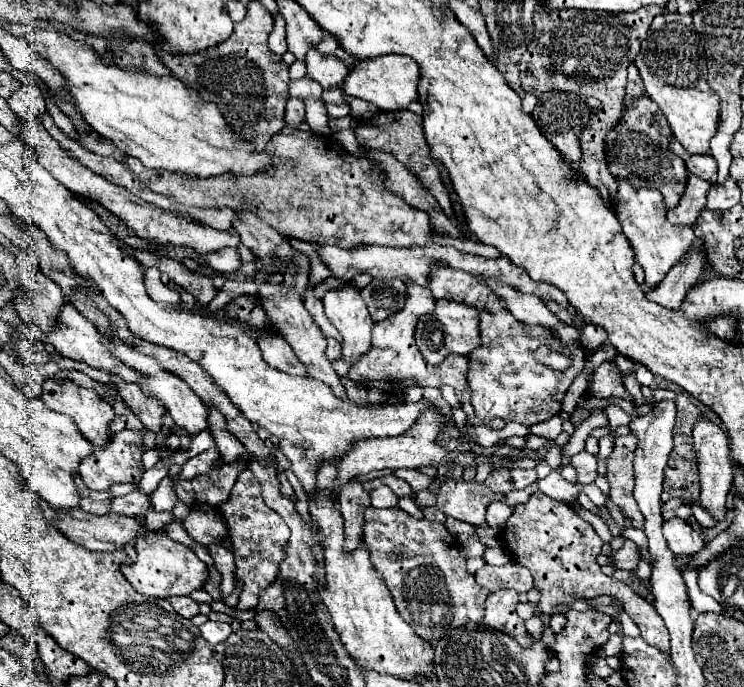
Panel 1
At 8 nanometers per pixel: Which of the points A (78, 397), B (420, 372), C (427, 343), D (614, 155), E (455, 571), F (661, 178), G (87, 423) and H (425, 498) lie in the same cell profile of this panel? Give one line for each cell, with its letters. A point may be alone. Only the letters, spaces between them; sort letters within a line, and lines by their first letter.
A G
B
C
D F
E
H

